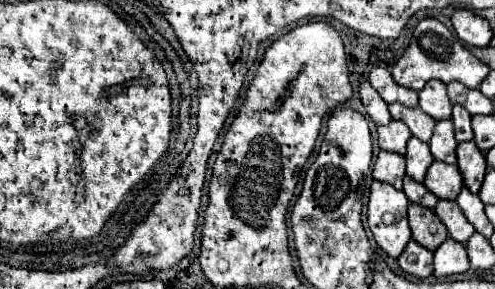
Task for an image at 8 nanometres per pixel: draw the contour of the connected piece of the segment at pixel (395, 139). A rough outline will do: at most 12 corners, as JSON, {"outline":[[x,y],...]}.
{"outline":[[391,120],[377,126],[381,150],[405,154],[407,124]]}

